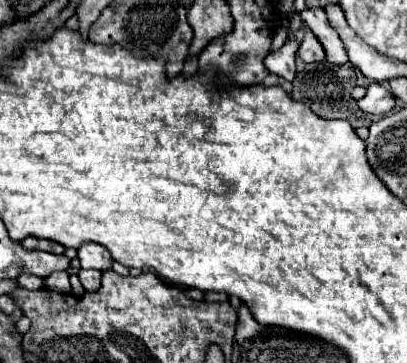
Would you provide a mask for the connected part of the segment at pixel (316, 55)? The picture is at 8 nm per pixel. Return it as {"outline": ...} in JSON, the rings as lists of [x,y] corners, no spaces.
{"outline":[[[306,31],[302,43],[300,43],[300,49],[298,49],[298,57],[304,61],[304,63],[318,63],[326,57],[320,41],[316,39],[316,35],[312,31]]]}

